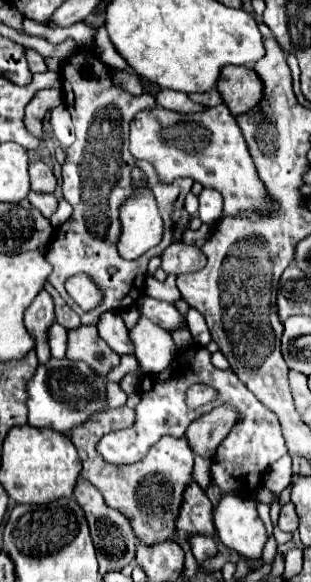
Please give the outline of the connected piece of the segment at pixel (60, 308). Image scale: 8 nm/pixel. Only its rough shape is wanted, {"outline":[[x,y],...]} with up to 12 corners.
{"outline":[[51,284],[45,290],[55,302],[55,316],[69,330],[81,326],[79,316]]}

